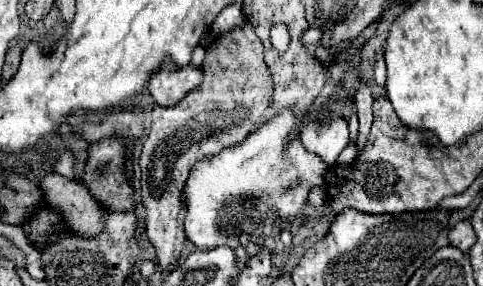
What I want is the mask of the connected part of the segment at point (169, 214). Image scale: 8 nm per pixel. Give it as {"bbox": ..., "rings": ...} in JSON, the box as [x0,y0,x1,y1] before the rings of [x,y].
{"bbox":[139,22,273,270],"rings":[[[249,22],[217,38],[207,48],[201,70],[203,82],[179,104],[171,108],[153,108],[153,124],[139,156],[141,198],[147,210],[147,236],[157,250],[157,266],[163,270],[175,268],[187,244],[181,190],[191,166],[205,156],[213,156],[227,146],[239,144],[249,132],[269,120],[271,114],[273,80],[263,62],[263,44]]]}

